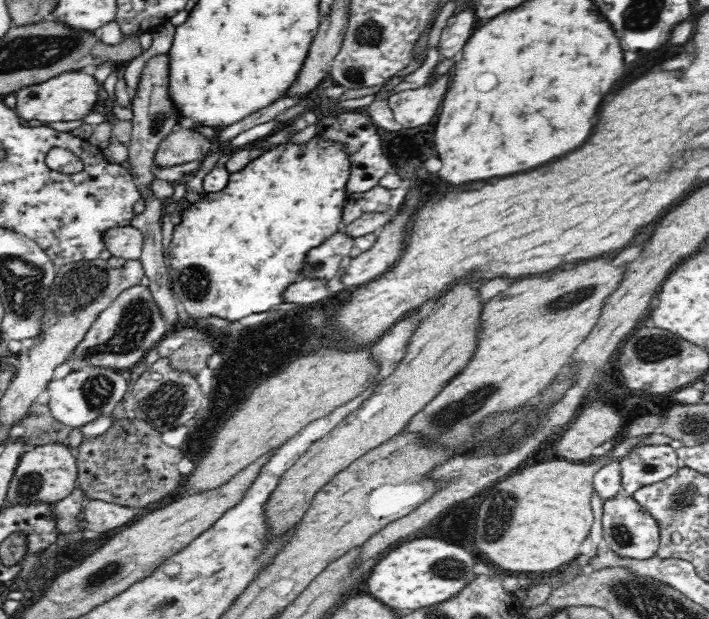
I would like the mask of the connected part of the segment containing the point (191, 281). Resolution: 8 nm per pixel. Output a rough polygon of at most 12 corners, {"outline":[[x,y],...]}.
{"outline":[[319,134],[184,208],[166,250],[196,320],[284,302],[341,229]]}

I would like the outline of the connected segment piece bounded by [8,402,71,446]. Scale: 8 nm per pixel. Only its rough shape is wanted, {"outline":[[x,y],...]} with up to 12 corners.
{"outline":[[34,402],[8,441],[28,446],[67,442],[71,428],[48,404]]}

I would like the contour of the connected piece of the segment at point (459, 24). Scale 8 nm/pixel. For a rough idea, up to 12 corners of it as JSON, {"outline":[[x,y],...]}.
{"outline":[[461,11],[447,20],[437,46],[458,58],[474,34],[476,16]]}

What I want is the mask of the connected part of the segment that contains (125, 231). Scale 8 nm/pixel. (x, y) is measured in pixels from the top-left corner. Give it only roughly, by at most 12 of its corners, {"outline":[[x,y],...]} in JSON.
{"outline":[[134,226],[104,232],[105,249],[140,258],[143,233]]}

